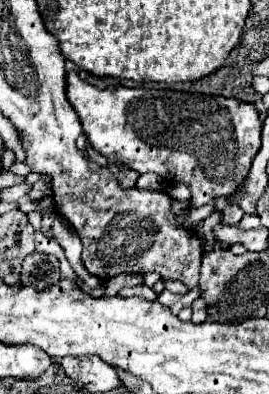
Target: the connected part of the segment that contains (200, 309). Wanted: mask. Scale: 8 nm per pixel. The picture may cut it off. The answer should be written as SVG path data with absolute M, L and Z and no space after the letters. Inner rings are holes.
M198 298L194 304L192 304L192 322L194 324L200 324L206 320L206 302L202 298Z

